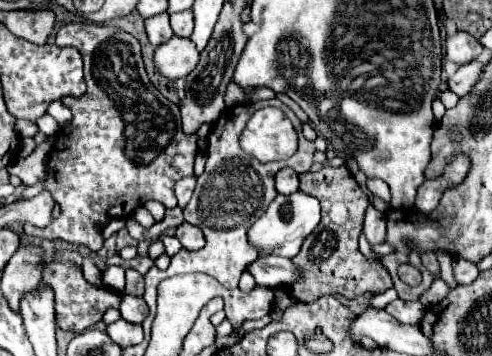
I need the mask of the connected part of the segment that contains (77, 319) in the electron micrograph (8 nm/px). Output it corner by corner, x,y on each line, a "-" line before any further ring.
51,262
45,266
43,270
43,282
47,282
53,292
55,292
55,312
57,312
57,326
63,328
63,330
71,330
75,334
95,326
105,310
109,306
113,308
119,308
119,302
121,302
121,296
111,292
111,290
105,290
105,288
95,288
91,286
85,278
83,278
83,272
81,268
77,266
71,266
71,264
61,264
61,262

